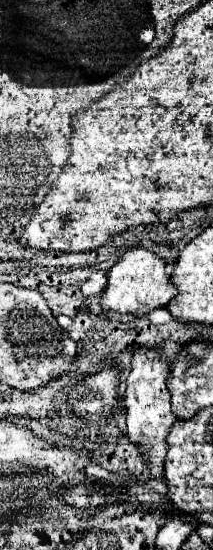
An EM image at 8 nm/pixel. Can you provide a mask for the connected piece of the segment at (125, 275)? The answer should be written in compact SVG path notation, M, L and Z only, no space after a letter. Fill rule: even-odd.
M129 249L109 271L109 283L107 289L101 295L101 303L105 311L113 311L113 313L129 313L129 315L147 315L149 311L157 309L157 307L165 307L169 305L169 301L177 295L175 285L171 283L171 277L167 273L167 263L143 249Z

